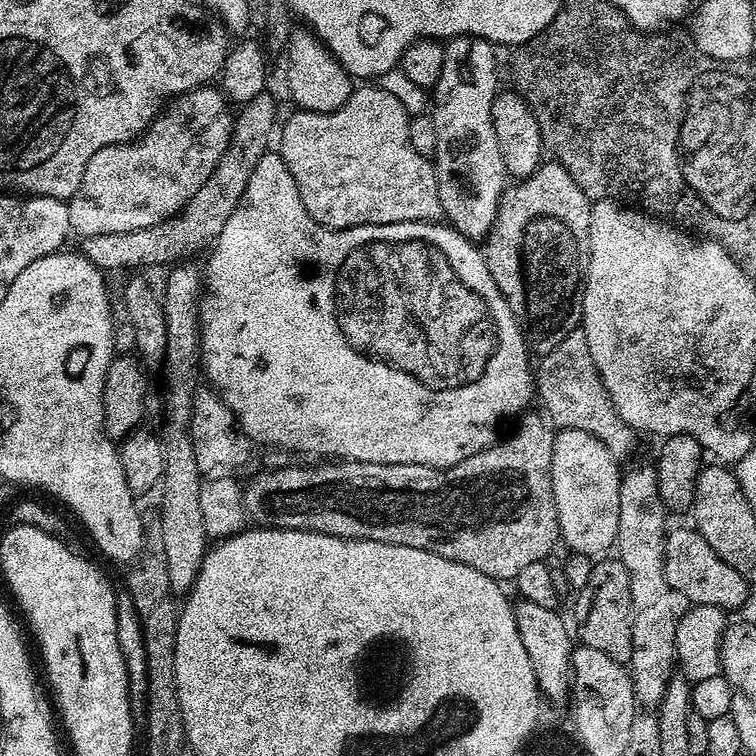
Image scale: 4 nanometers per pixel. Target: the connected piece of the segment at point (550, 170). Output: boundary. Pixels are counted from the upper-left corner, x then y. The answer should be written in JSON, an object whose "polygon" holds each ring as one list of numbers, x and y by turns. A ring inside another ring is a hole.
{"polygon":[[541,163,533,176,507,189,500,197,496,220,483,245,484,261,520,327,525,345,543,358,562,343,562,338,581,327,584,319,584,286,588,275,590,201,561,164]]}

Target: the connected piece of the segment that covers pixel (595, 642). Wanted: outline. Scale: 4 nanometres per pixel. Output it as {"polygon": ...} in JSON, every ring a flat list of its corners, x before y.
{"polygon":[[600,558,593,563,590,570,590,579,587,580,586,586,582,586,575,593,576,596,576,630,574,626,575,635,580,635,579,643,585,648,593,648,594,650,602,650,602,654,609,655,622,665,627,665,632,659,632,599,630,598,630,574,627,573,626,566,623,565,619,558,612,558,612,560,604,560,608,558]]}

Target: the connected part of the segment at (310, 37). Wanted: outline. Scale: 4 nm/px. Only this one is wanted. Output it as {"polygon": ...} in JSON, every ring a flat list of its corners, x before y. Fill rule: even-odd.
{"polygon":[[295,29,286,42,288,90,296,106,303,111,328,113,340,109,354,91,353,79,311,29,301,29]]}

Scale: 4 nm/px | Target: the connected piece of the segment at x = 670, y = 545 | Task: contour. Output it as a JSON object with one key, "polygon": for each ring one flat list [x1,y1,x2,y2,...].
{"polygon":[[673,527,665,535,664,540,664,573,667,584,677,595,686,596,689,603,716,605,726,612,740,607,747,600,749,581,733,567,728,566,694,527,676,529]]}

